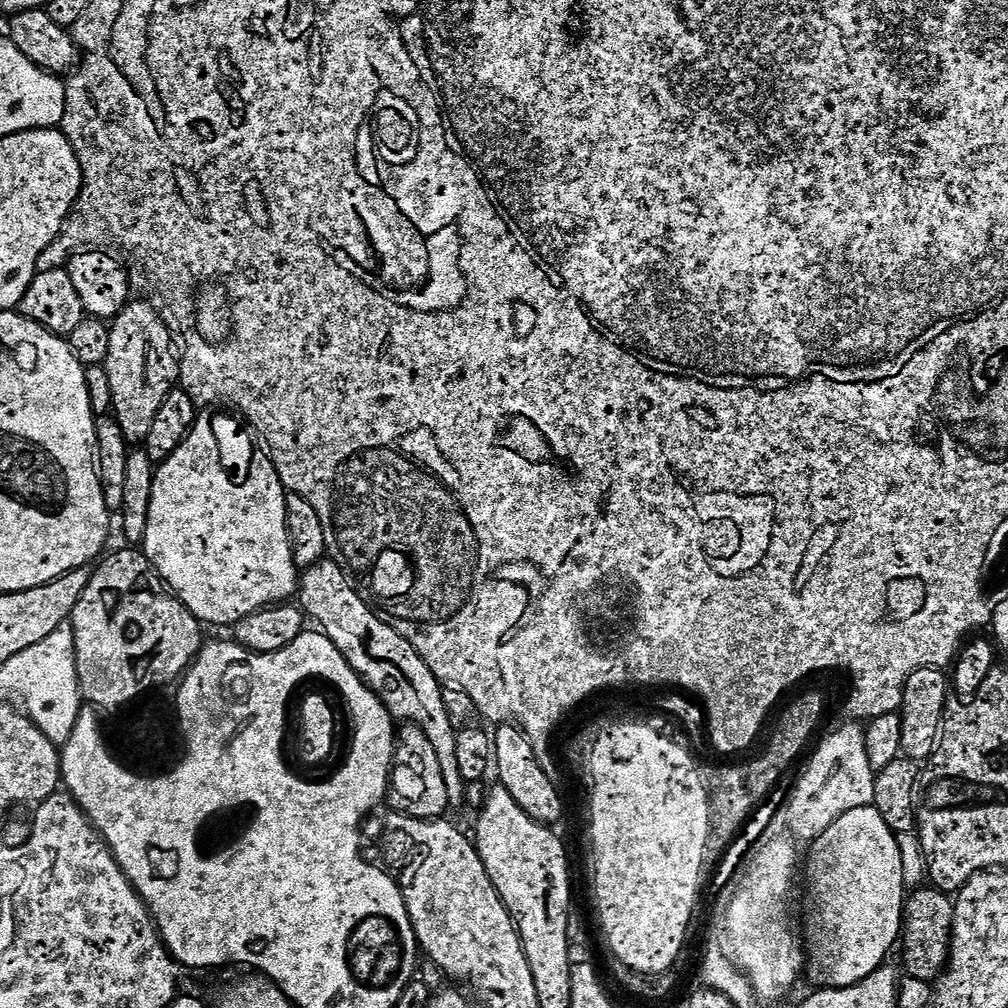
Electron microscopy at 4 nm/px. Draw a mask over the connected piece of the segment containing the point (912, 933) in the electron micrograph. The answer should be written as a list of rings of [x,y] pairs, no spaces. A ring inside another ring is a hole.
[[[935,886],[919,887],[916,893],[907,897],[904,906],[904,927],[902,929],[902,948],[904,944],[903,971],[916,979],[935,982],[940,979],[952,950],[952,927],[954,926],[953,897]]]

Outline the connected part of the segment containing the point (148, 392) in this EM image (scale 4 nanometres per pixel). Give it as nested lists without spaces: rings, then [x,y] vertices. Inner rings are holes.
[[[136,298],[116,315],[115,320],[110,324],[110,354],[106,354],[106,362],[102,366],[110,378],[111,415],[118,422],[124,439],[132,446],[143,445],[145,438],[150,434],[150,429],[154,426],[154,418],[158,415],[162,402],[166,402],[166,398],[171,394],[178,380],[178,356],[177,353],[176,356],[172,353],[169,325],[158,308],[156,313],[155,307],[157,308],[157,305],[147,299]]]

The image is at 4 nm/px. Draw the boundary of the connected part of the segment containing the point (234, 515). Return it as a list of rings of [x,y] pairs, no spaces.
[[[228,410],[201,411],[193,422],[188,437],[180,443],[178,450],[174,450],[174,454],[170,454],[170,458],[166,458],[158,465],[155,473],[154,486],[150,494],[150,518],[146,522],[142,551],[172,595],[195,614],[201,625],[225,624],[225,626],[231,626],[250,614],[261,612],[263,608],[291,601],[297,595],[298,569],[292,557],[290,534],[286,526],[286,489],[284,483],[278,478],[271,456],[262,447],[261,441],[249,431],[245,421],[239,415]]]

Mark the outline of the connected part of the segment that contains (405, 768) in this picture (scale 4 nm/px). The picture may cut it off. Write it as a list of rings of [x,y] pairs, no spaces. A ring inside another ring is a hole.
[[[405,723],[399,729],[386,804],[387,807],[397,808],[395,811],[409,820],[438,820],[449,811],[446,781],[442,778],[442,766],[438,766],[438,754],[434,754],[430,738],[422,734],[417,724]]]

